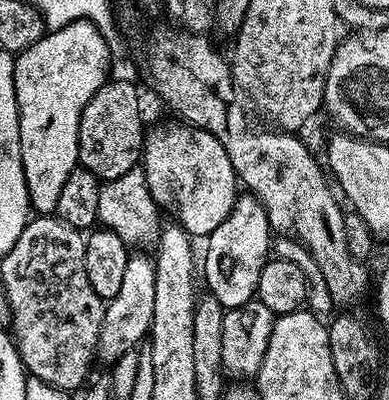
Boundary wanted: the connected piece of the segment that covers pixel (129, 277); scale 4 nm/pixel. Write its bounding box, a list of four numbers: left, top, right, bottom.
[95,256,155,366]

